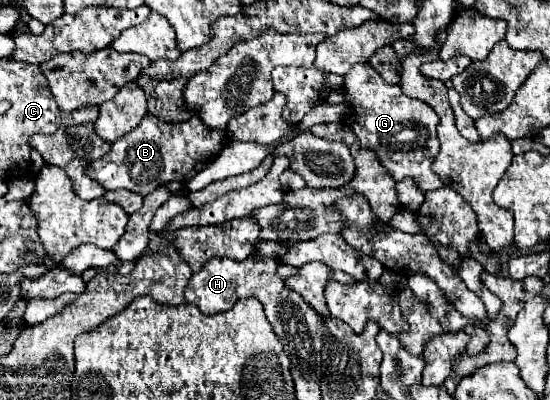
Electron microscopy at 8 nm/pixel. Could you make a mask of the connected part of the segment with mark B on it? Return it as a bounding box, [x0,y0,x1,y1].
[85,114,225,196]

